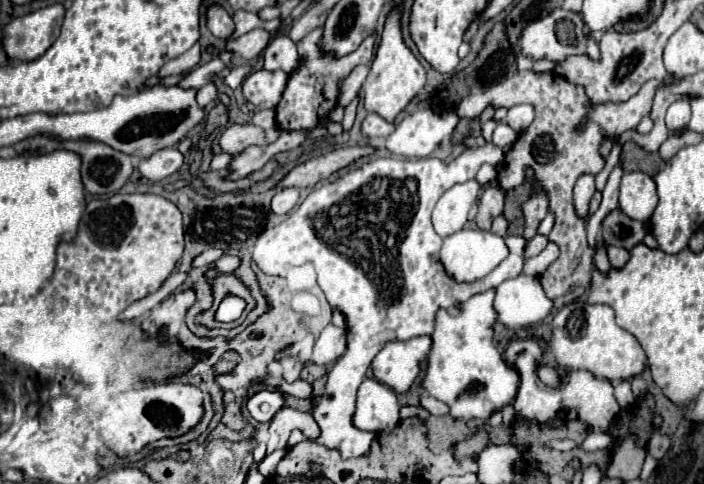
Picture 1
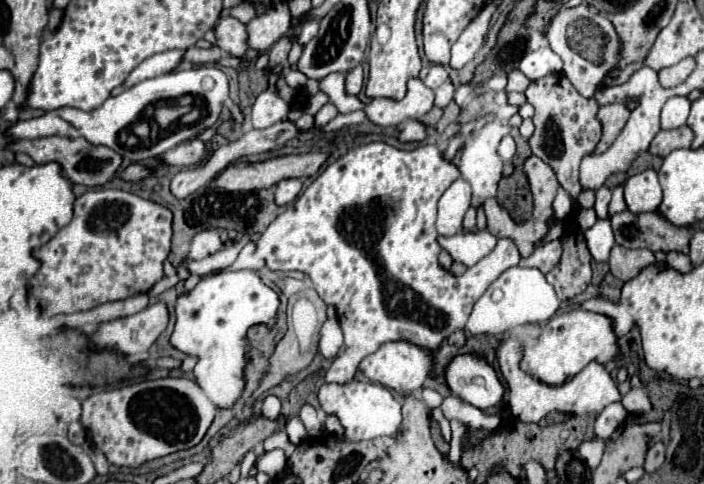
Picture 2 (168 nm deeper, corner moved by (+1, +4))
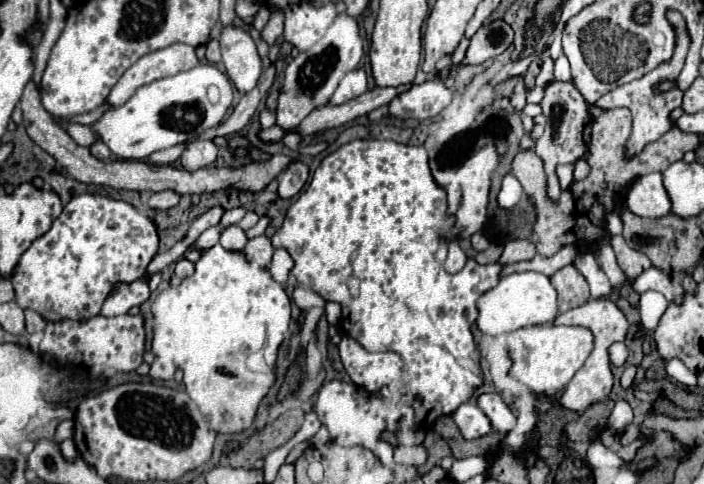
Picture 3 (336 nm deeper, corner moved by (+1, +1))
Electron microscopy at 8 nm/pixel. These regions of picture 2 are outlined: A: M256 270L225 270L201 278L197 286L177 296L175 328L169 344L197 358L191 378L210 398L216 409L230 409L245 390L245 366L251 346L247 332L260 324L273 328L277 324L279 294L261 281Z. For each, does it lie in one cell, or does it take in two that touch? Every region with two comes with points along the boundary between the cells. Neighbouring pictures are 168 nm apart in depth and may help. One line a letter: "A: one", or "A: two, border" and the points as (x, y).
A: one

